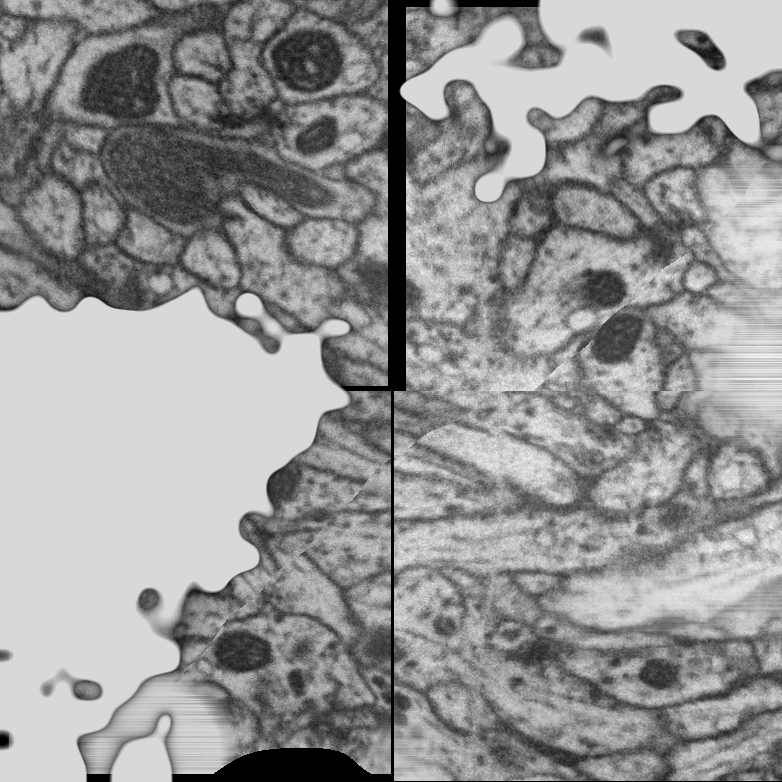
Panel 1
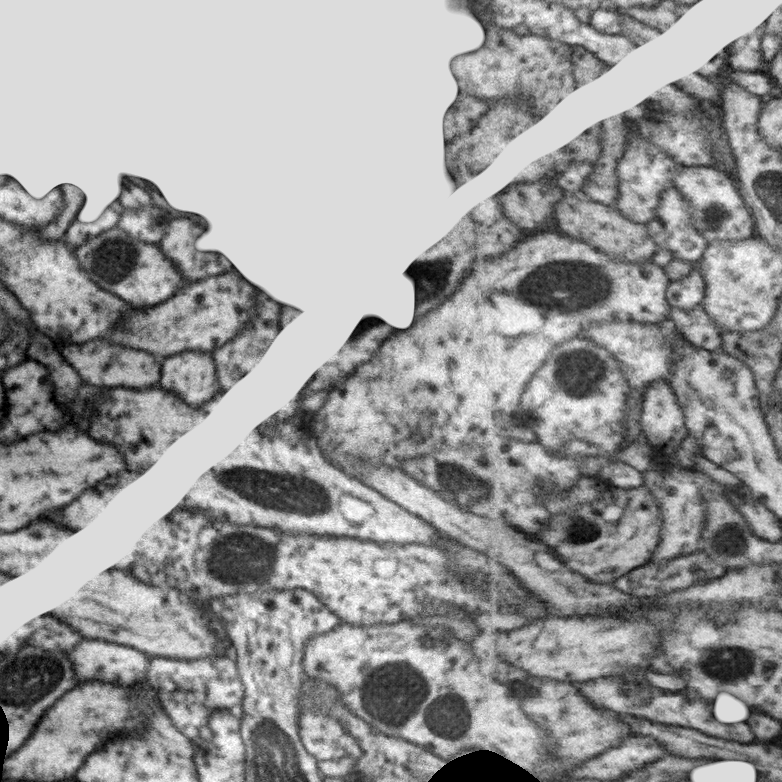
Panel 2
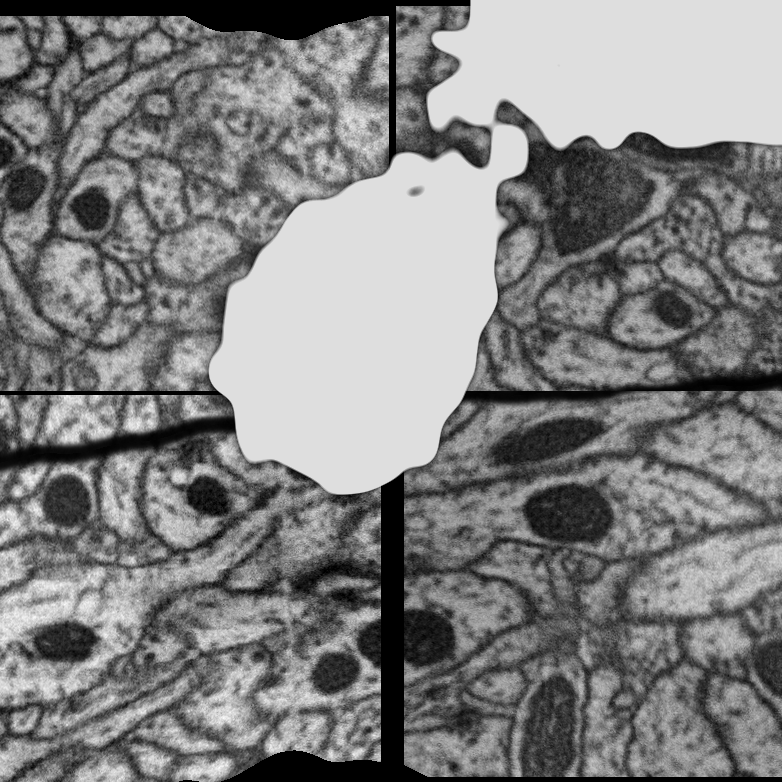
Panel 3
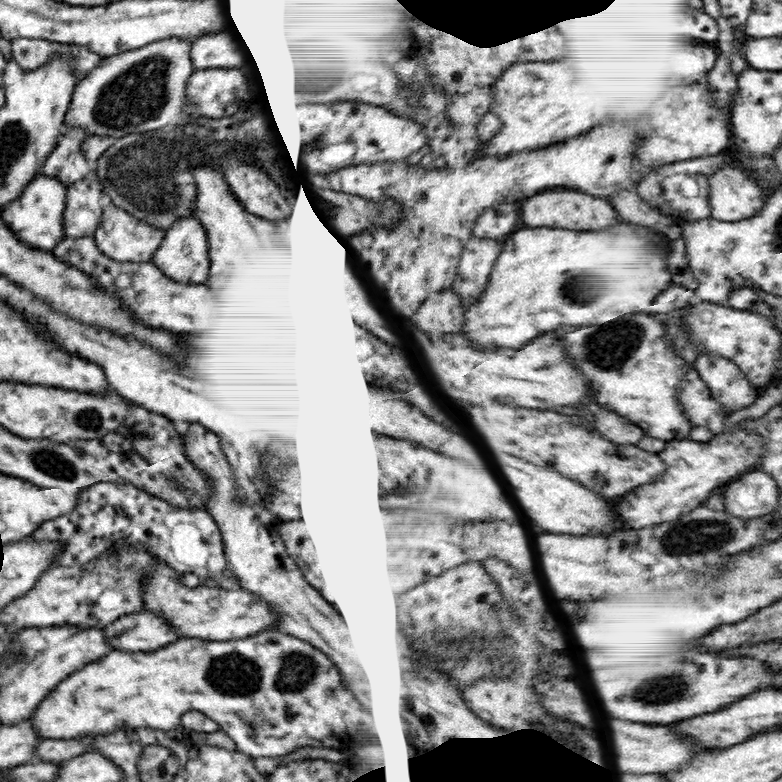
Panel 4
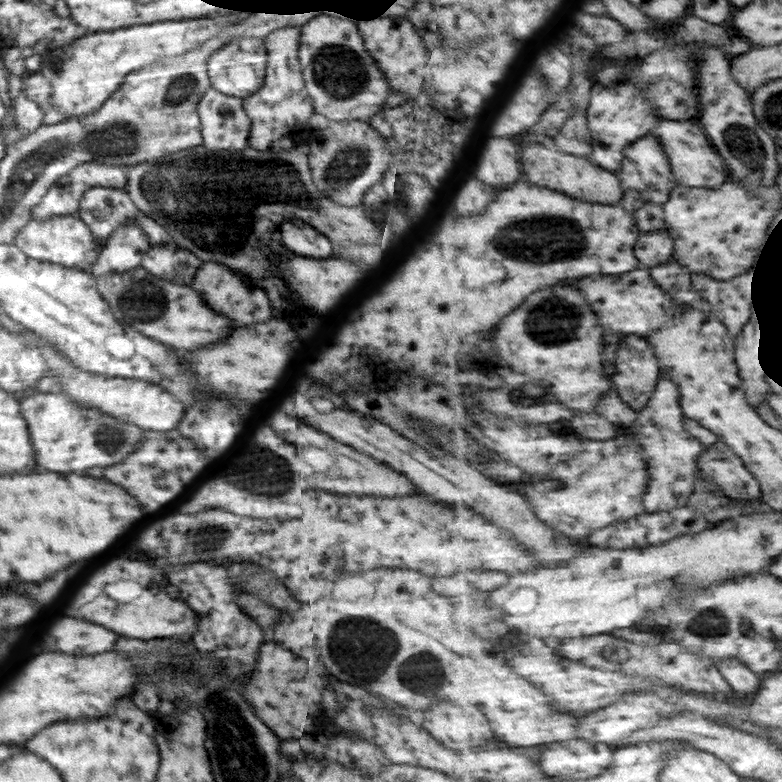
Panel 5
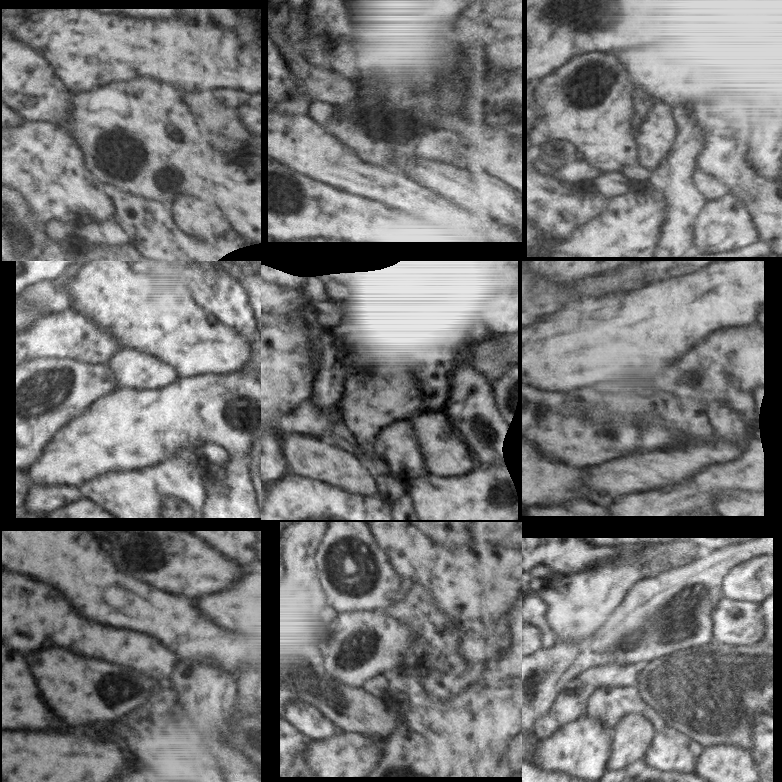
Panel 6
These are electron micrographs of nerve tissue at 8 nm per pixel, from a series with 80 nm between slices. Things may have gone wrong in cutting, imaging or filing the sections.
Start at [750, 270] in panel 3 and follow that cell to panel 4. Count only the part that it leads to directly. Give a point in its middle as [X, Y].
[35, 215]

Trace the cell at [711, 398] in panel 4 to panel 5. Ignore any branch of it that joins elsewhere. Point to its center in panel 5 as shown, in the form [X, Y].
[638, 368]

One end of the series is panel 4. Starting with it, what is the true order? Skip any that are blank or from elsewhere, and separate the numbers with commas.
4, 1, 6, 5, 2, 3

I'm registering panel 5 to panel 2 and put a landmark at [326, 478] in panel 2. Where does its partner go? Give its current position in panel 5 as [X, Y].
[289, 456]

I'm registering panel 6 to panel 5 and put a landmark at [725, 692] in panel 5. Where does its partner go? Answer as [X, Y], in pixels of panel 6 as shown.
[718, 448]

